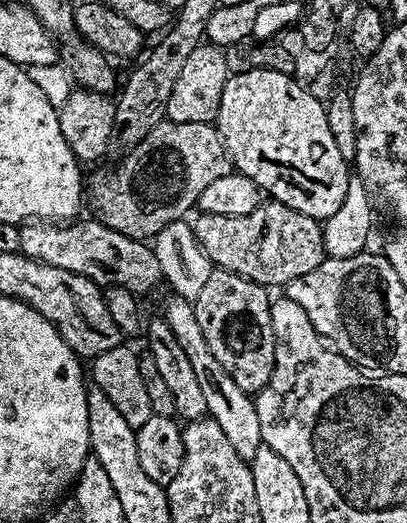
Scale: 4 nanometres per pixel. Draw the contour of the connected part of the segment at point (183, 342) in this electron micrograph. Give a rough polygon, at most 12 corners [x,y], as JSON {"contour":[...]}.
{"contour":[[192,303],[164,318],[185,350],[208,415],[240,459],[263,444],[256,404],[210,352]]}

